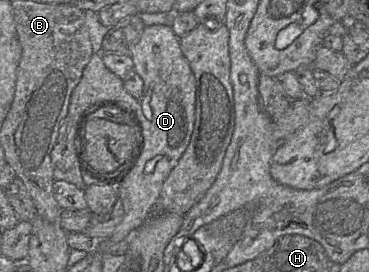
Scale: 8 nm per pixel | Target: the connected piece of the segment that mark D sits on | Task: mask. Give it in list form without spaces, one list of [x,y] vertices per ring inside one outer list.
[[[169,25],[145,26],[130,54],[134,72],[143,80],[143,94],[135,114],[141,123],[144,147],[133,170],[117,187],[124,216],[109,237],[112,242],[129,239],[143,222],[154,215],[162,186],[185,152],[195,121],[196,80],[183,55],[178,38]]]

